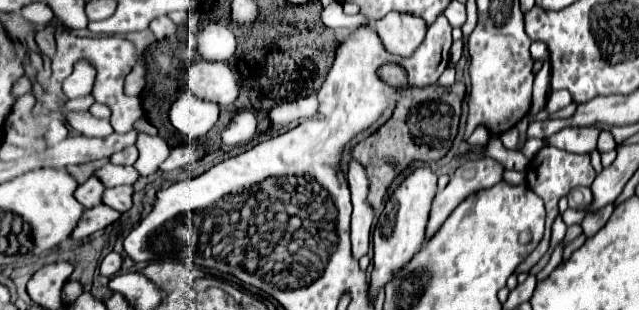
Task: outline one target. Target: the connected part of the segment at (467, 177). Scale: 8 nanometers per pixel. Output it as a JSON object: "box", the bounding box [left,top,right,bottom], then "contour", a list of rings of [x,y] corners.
{"box":[427,157,505,237],"contour":[[[489,157],[465,161],[451,177],[449,185],[435,195],[431,217],[427,223],[427,237],[441,227],[441,223],[451,215],[451,211],[473,191],[491,187],[503,179],[505,167]]]}

